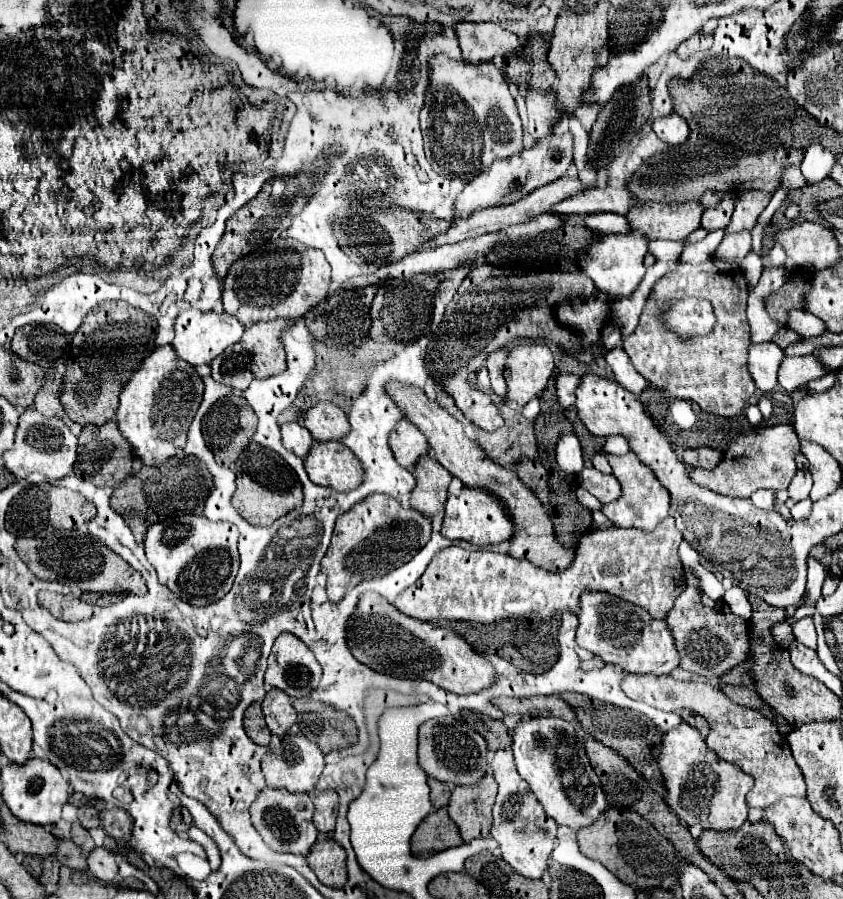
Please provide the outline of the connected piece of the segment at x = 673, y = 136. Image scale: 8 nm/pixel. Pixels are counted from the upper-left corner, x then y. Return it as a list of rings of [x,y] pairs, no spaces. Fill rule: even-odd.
[[[670,113],[668,117],[660,117],[660,119],[654,119],[652,121],[652,129],[654,129],[654,133],[662,139],[662,141],[666,141],[666,143],[670,143],[670,145],[680,145],[680,143],[684,143],[686,141],[686,137],[688,137],[688,125],[686,125],[686,121],[680,117],[680,115],[676,115],[676,113]]]

